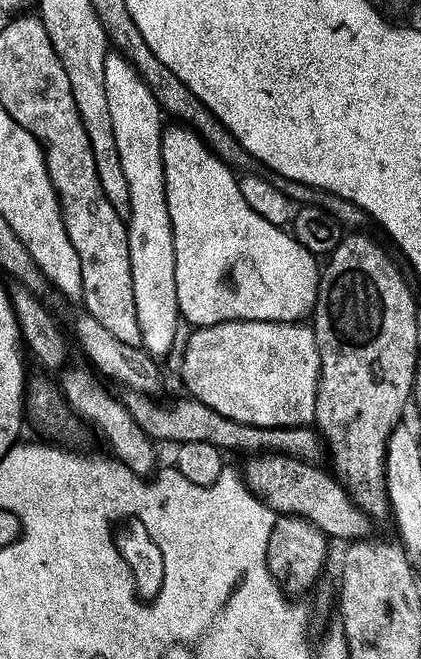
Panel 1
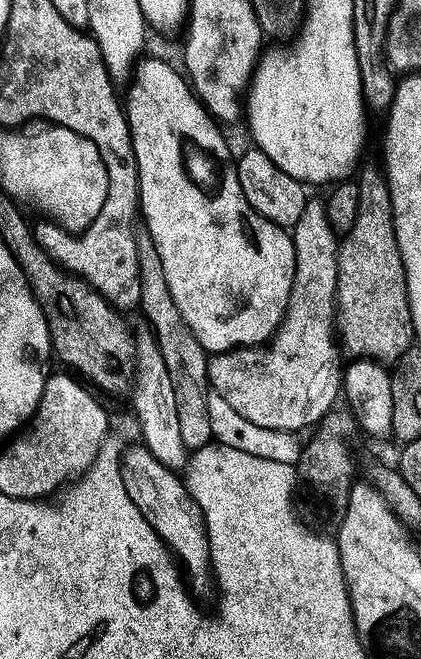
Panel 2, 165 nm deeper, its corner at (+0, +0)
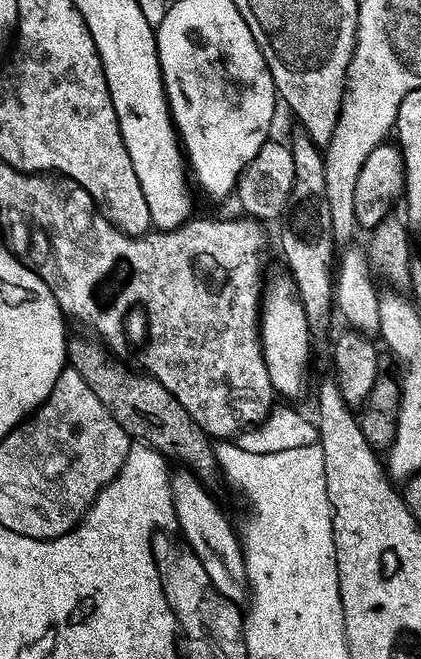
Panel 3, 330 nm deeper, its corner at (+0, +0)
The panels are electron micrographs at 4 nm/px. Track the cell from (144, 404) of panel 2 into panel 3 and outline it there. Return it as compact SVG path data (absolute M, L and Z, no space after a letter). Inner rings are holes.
M176 470L171 473L172 505L176 511L174 524L180 527L179 535L194 554L198 554L198 562L206 569L214 588L227 600L232 600L240 606L249 599L248 579L244 565L244 549L241 537L232 529L226 513L220 509L220 504L208 493L209 485L187 470Z

